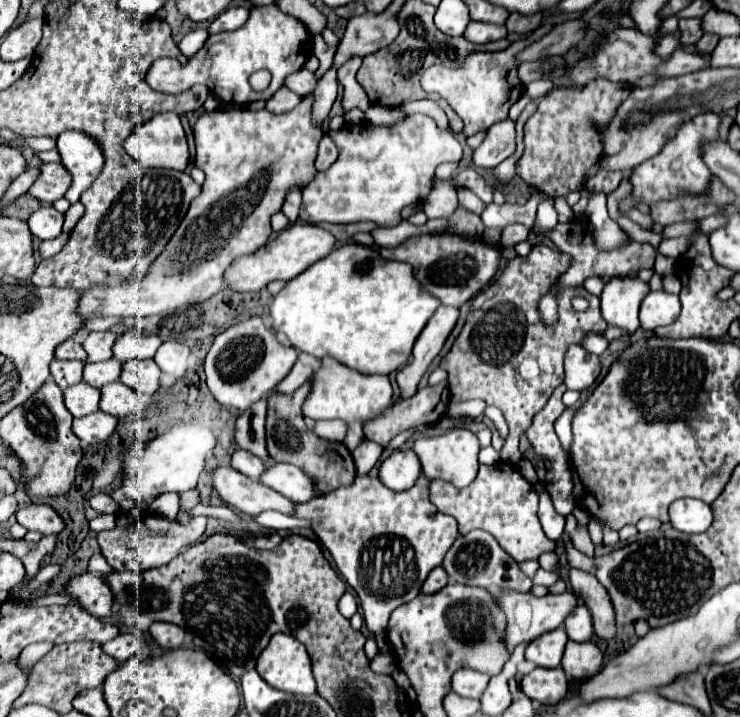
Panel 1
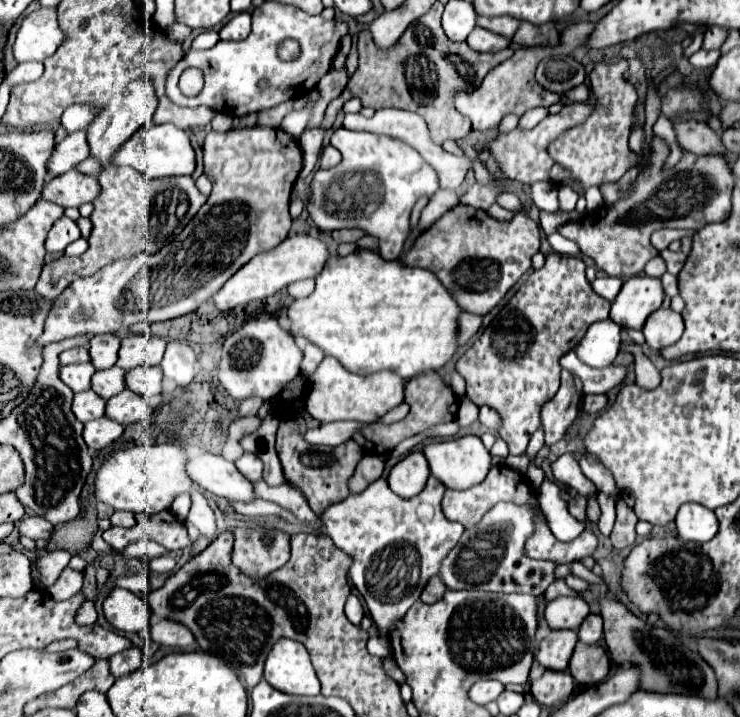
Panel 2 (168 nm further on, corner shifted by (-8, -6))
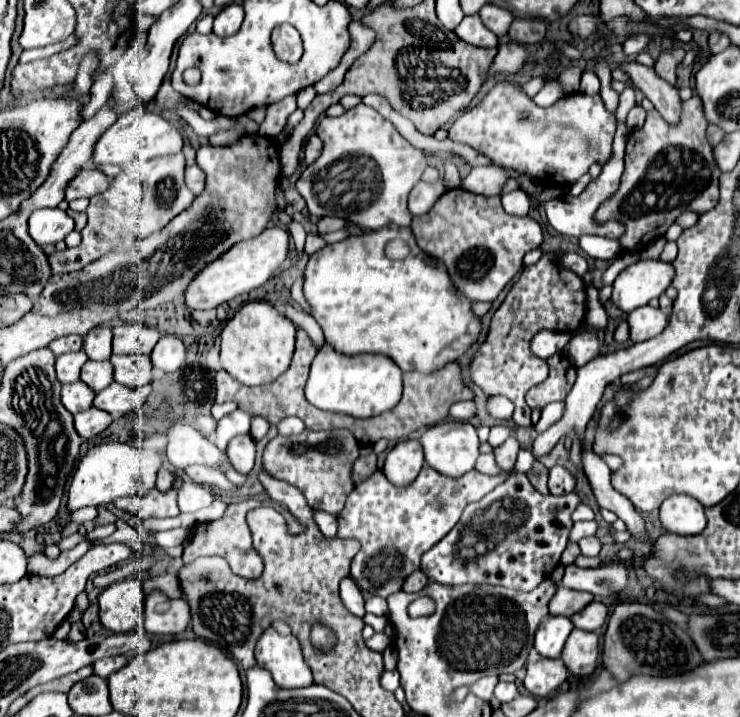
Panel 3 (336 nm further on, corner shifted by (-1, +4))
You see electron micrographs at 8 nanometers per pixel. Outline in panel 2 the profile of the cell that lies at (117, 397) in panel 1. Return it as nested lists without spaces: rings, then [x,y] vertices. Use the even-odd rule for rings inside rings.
[[[123,390],[117,396],[107,400],[107,408],[105,408],[105,416],[127,426],[133,422],[141,422],[151,418],[153,408],[147,404],[147,400],[143,400],[139,394],[131,392],[131,390]]]

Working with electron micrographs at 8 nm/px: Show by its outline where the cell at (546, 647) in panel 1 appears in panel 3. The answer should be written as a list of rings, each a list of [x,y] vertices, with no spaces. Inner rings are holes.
[[[546,616],[536,630],[534,648],[544,658],[560,658],[564,642],[572,632],[572,622],[566,616]]]

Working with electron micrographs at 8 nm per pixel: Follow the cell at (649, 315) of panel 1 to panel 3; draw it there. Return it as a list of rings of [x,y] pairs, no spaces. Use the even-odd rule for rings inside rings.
[[[640,306],[628,314],[628,326],[630,326],[630,340],[632,342],[644,342],[654,336],[658,336],[666,324],[668,316],[660,308],[652,306]]]

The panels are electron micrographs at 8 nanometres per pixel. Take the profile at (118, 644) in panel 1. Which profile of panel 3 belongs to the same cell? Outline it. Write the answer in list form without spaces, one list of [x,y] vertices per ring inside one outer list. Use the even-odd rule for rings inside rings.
[[[110,656],[110,658],[102,658],[98,662],[94,662],[94,674],[108,678],[110,674],[114,674],[116,670],[120,670],[122,666],[126,666],[128,660],[126,656]]]

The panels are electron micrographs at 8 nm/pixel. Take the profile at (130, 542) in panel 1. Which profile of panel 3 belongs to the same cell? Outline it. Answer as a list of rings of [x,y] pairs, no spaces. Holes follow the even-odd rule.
[[[170,488],[168,492],[154,490],[146,496],[126,496],[116,498],[114,506],[132,514],[138,514],[140,518],[168,518],[178,516],[180,510],[176,504],[176,490]]]

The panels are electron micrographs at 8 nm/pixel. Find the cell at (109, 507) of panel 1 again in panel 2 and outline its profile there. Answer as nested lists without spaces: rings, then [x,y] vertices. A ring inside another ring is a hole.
[[[113,512],[111,524],[113,526],[125,526],[125,528],[129,528],[129,526],[135,524],[135,514],[131,514],[131,512]]]

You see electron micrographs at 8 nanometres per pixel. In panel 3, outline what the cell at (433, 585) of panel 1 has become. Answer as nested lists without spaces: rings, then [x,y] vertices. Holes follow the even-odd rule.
[[[416,570],[414,574],[410,574],[410,578],[406,578],[402,590],[404,592],[420,592],[426,584],[428,584],[428,578],[420,570]]]

